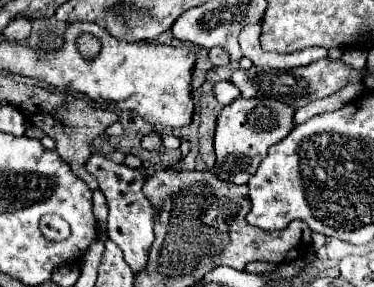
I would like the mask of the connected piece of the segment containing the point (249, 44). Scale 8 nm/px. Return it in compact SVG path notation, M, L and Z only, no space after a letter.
M252 23L246 25L240 33L240 47L244 51L244 57L248 57L254 65L272 67L272 69L294 69L326 57L324 47L308 47L304 51L296 51L288 55L268 53L260 47L260 31L262 31L262 23Z

